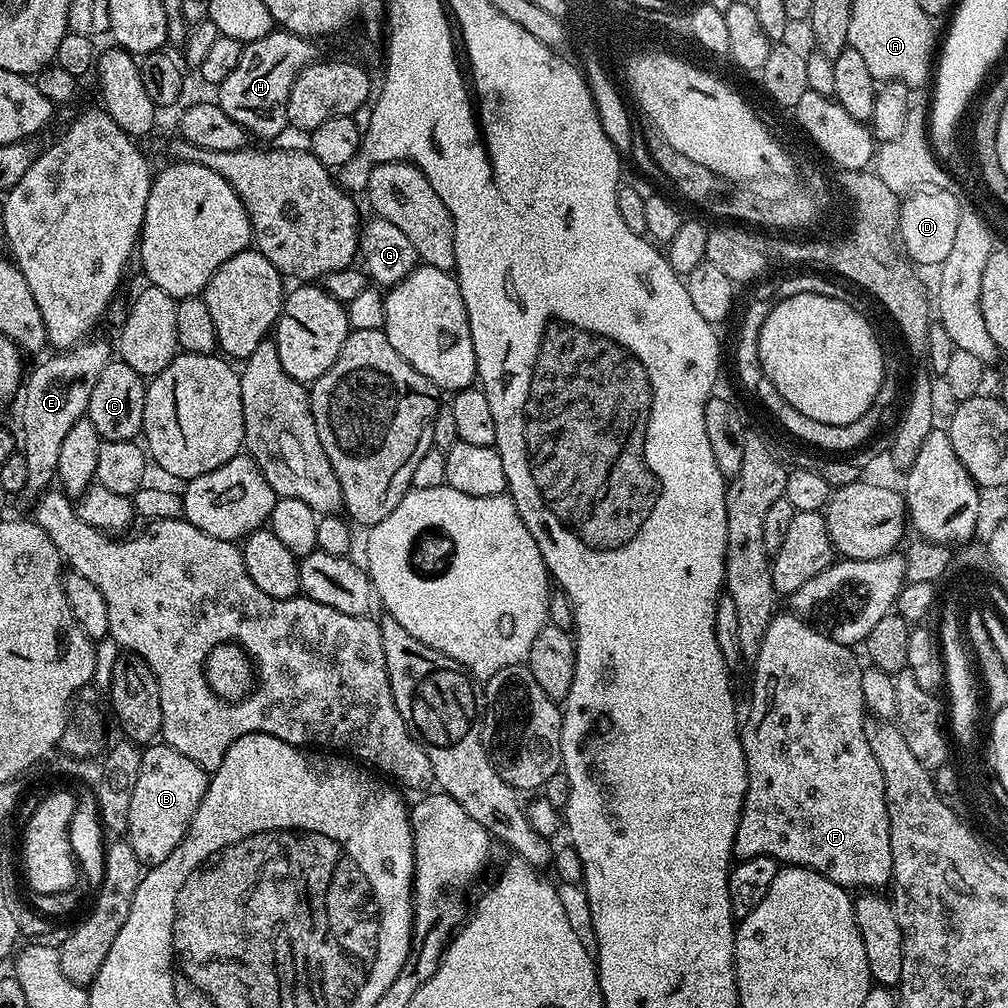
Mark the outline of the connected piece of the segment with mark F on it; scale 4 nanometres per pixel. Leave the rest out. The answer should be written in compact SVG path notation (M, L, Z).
M796 614L788 616L773 615L770 626L762 638L762 646L754 657L756 673L752 676L752 705L748 708L748 717L743 717L740 741L744 747L746 770L748 771L748 789L744 795L744 805L740 811L740 821L736 831L735 855L740 858L750 856L773 856L777 862L787 862L798 868L812 868L825 876L830 882L845 890L880 890L892 879L892 855L890 854L890 818L886 810L886 794L882 770L874 750L870 750L868 736L864 733L866 709L862 698L861 665L856 665L852 657L853 649L846 644L834 642L827 631L819 632L807 624L807 619Z

